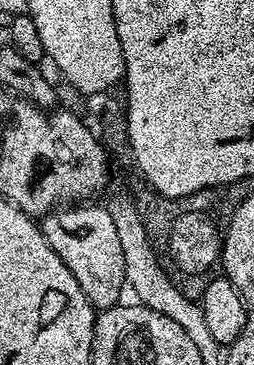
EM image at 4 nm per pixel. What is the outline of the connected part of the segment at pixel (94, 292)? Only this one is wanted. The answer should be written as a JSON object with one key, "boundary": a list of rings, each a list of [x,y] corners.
{"boundary":[[[88,201],[83,205],[60,205],[48,212],[39,220],[40,232],[46,237],[50,249],[62,257],[62,265],[74,273],[74,281],[78,281],[78,289],[86,293],[86,301],[97,312],[107,307],[117,306],[121,302],[120,294],[126,291],[126,261],[122,258],[122,245],[118,242],[118,229],[114,229],[114,217],[110,217],[107,206],[95,207],[95,202]]]}

